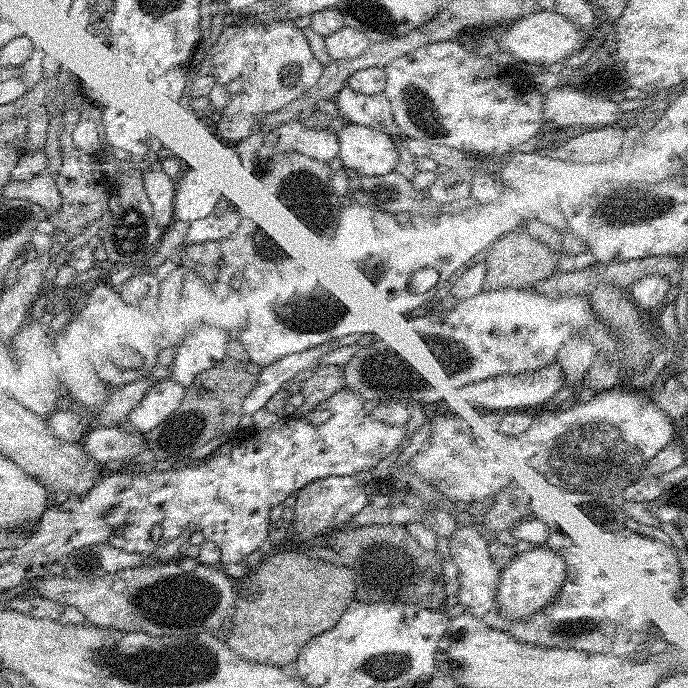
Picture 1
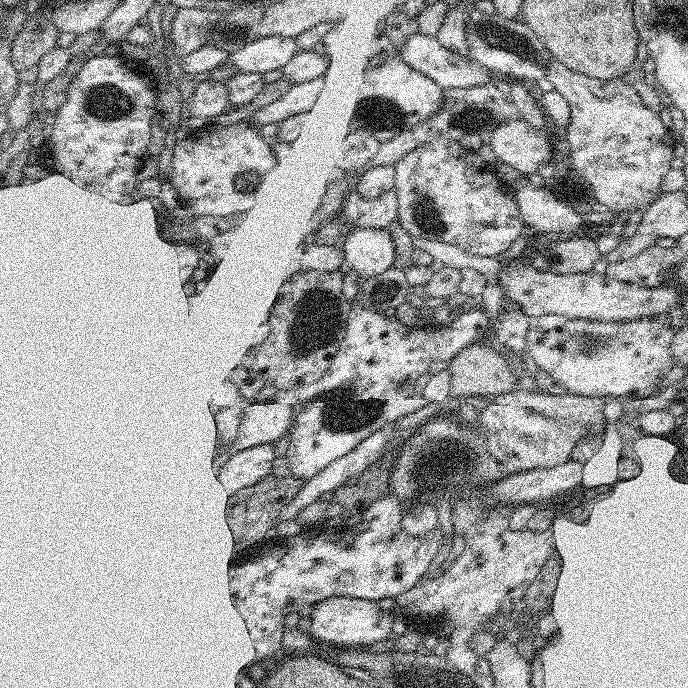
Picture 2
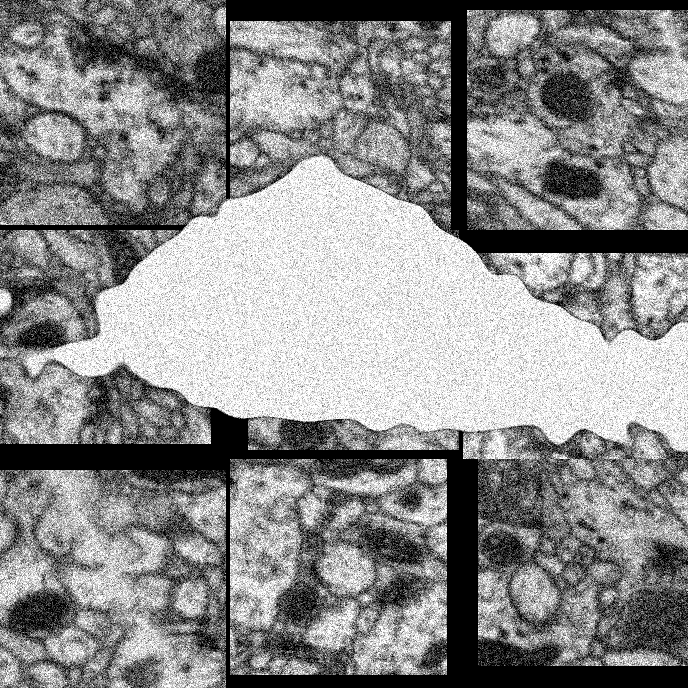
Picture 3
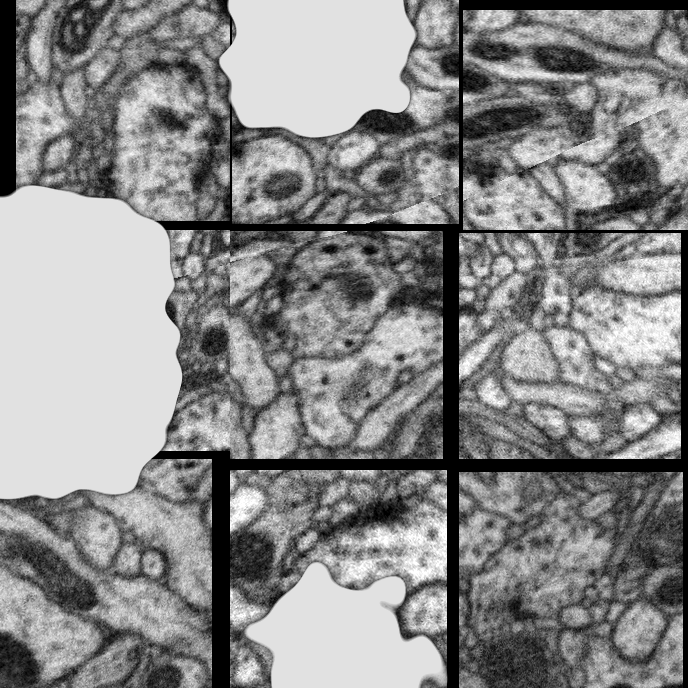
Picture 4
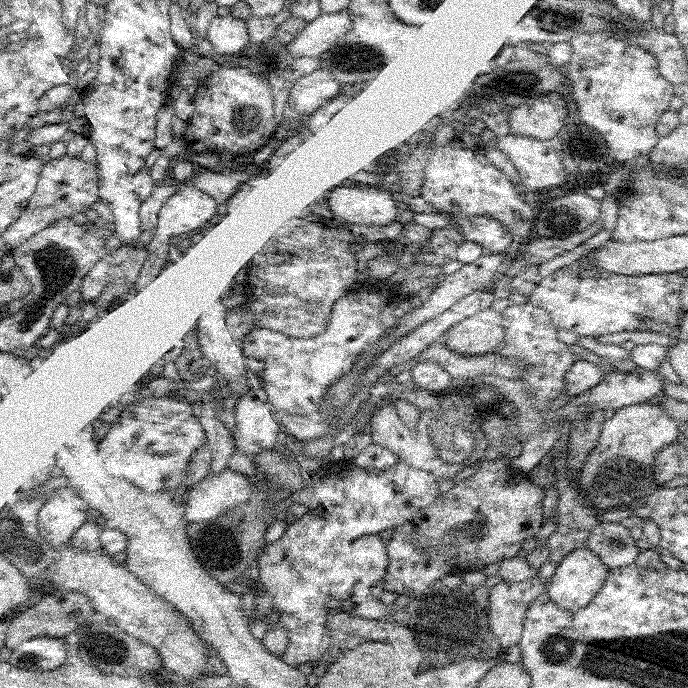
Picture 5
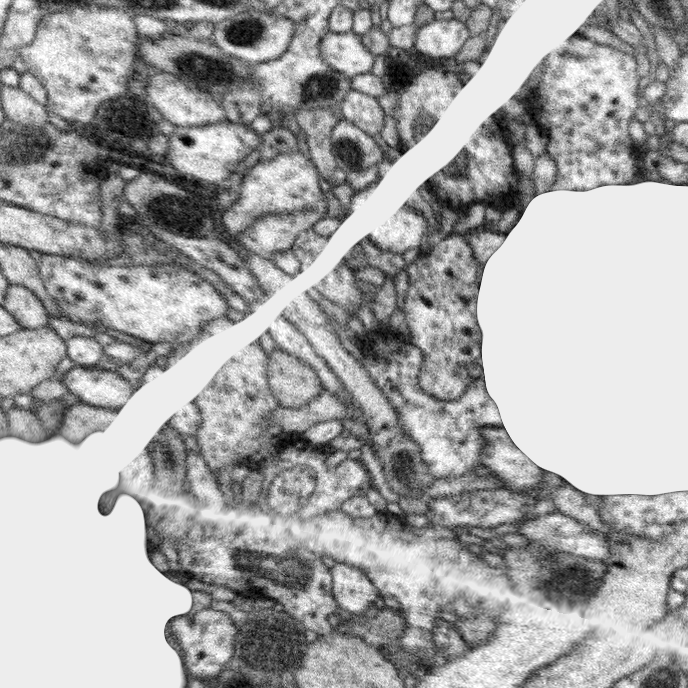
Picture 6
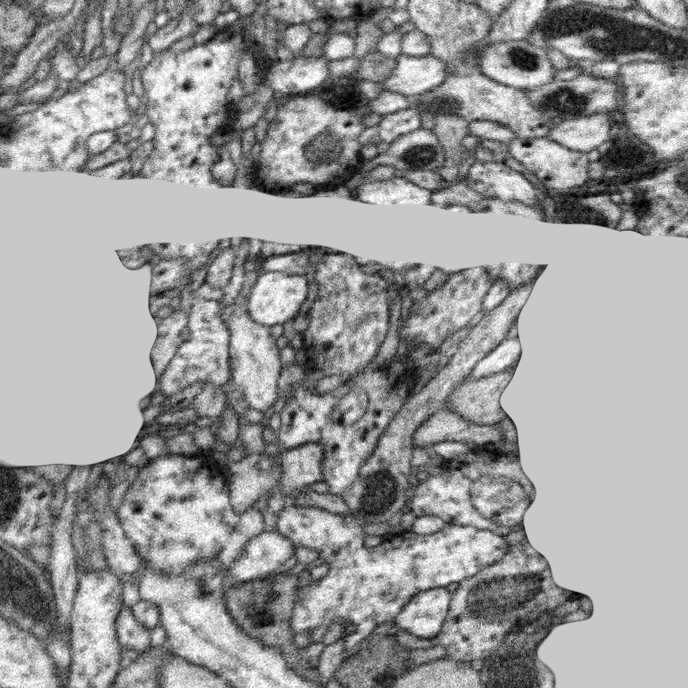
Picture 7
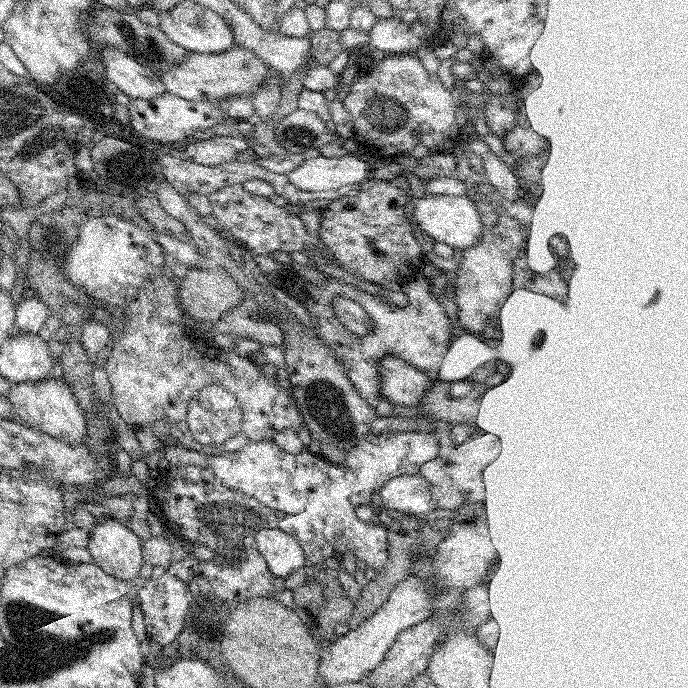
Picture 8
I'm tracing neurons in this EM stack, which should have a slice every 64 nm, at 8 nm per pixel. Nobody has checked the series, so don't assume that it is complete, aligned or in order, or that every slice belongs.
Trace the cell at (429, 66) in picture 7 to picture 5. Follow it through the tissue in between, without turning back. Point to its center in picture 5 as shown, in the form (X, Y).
(325, 32)

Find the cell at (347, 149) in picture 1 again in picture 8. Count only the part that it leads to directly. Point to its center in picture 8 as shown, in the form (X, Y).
(316, 174)

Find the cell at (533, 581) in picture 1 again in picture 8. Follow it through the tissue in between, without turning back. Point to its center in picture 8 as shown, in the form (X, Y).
(117, 550)

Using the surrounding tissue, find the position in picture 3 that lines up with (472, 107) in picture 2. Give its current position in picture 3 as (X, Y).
(403, 539)

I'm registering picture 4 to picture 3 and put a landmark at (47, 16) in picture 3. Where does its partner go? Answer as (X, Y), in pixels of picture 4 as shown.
(432, 476)

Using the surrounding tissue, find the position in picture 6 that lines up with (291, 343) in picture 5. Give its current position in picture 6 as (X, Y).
(455, 405)

